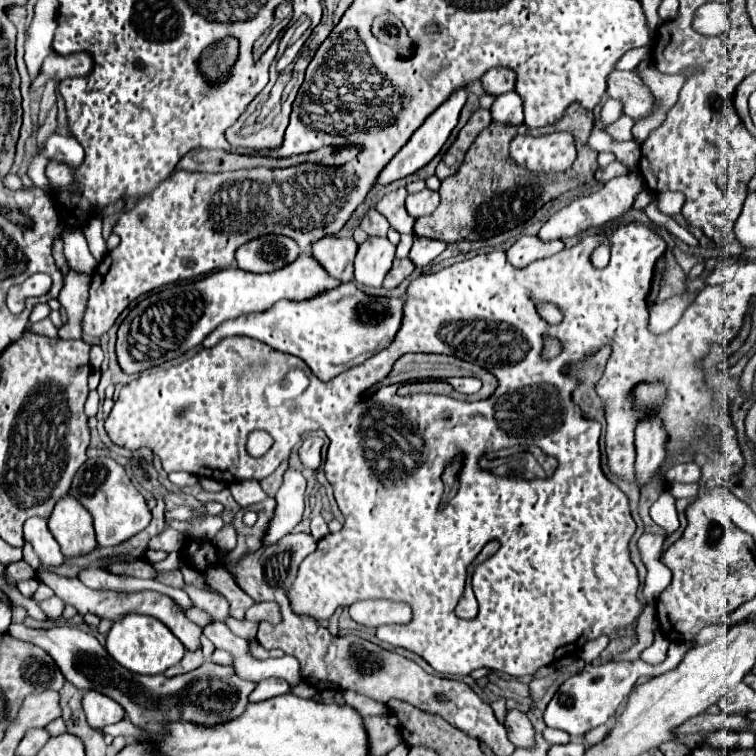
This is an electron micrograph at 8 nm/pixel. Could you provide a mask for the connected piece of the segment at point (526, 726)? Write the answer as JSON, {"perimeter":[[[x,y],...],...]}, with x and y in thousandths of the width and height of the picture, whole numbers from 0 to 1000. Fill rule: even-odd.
{"perimeter":[[[672,938],[667,962],[672,967],[672,978],[680,983],[680,988],[704,988],[706,964],[698,954],[698,948],[685,938]]]}

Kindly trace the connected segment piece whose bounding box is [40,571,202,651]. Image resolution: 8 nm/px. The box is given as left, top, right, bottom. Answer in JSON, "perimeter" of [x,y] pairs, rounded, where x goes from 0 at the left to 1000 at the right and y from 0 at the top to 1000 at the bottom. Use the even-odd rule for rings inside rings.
{"perimeter":[[[56,755],[53,758],[53,769],[61,771],[87,800],[95,800],[101,803],[101,808],[106,813],[114,813],[114,811],[122,811],[122,813],[130,813],[132,819],[156,819],[161,813],[169,813],[169,811],[188,811],[188,813],[198,813],[198,816],[206,816],[212,819],[238,848],[241,853],[249,858],[249,861],[259,861],[265,856],[265,840],[267,840],[267,832],[254,824],[243,808],[220,787],[212,787],[206,782],[188,782],[188,784],[151,784],[151,782],[124,782],[124,779],[116,779],[114,774],[108,774],[103,766],[95,766],[95,763],[79,763],[69,755]]]}

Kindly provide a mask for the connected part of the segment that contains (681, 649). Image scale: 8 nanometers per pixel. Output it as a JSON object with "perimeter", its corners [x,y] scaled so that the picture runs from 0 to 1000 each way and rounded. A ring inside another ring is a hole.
{"perimeter":[[[886,851],[881,872],[870,880],[860,880],[849,872],[820,874],[820,877],[799,877],[799,880],[775,880],[772,888],[749,898],[738,909],[738,914],[733,917],[730,927],[725,930],[725,935],[720,940],[722,959],[749,967],[757,978],[770,978],[778,967],[802,956],[815,943],[817,933],[833,919],[844,896],[862,896],[865,890],[881,890],[886,885],[892,885],[902,874],[907,861],[910,861],[907,851]]]}

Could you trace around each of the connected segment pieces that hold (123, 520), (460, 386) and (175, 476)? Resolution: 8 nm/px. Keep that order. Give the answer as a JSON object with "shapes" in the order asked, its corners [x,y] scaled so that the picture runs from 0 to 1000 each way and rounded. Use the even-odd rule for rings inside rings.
{"shapes":[[[[124,604],[116,607],[98,628],[93,655],[108,665],[108,671],[122,681],[124,687],[124,700],[127,700],[127,713],[132,724],[151,724],[164,718],[167,713],[177,710],[180,705],[190,702],[201,687],[198,676],[193,673],[190,657],[180,649],[175,642],[172,631],[146,604]]],[[[598,499],[590,501],[603,517],[614,521],[630,520],[638,511],[638,505],[630,499]]],[[[225,626],[225,636],[230,639],[230,642],[242,646],[246,643],[255,643],[262,639],[262,631],[259,628],[251,628],[251,626]]]]}

